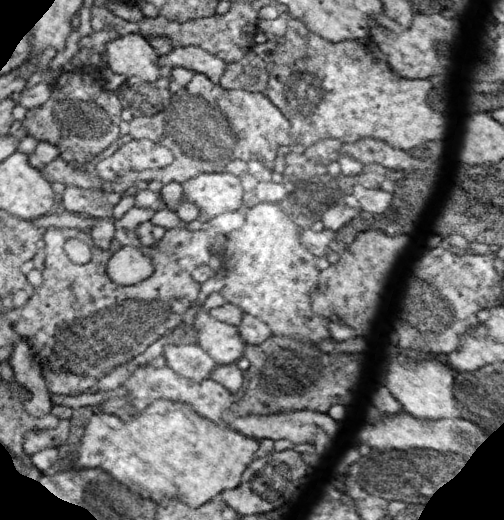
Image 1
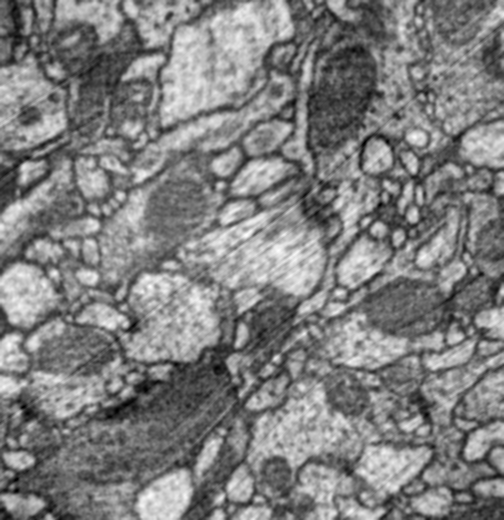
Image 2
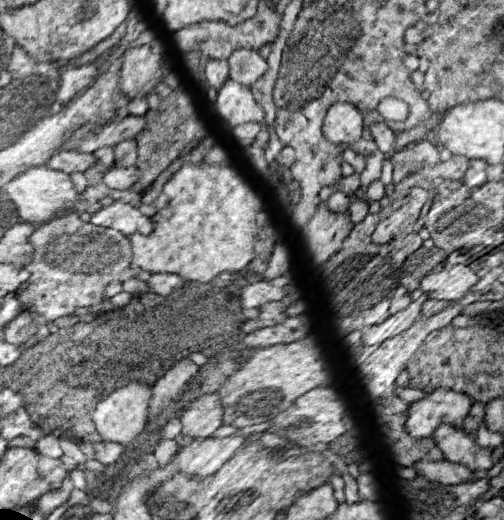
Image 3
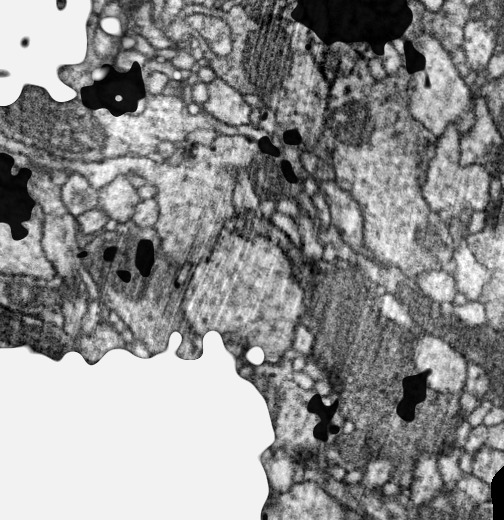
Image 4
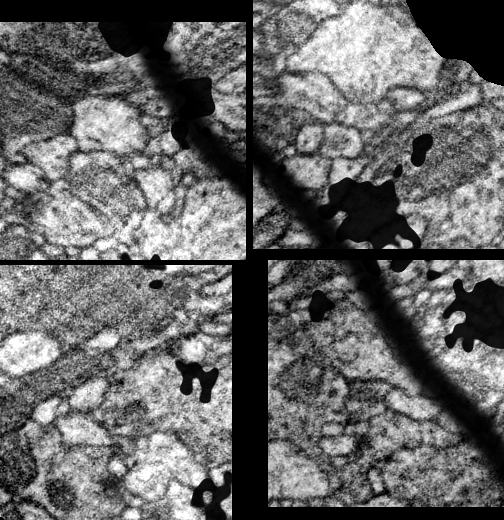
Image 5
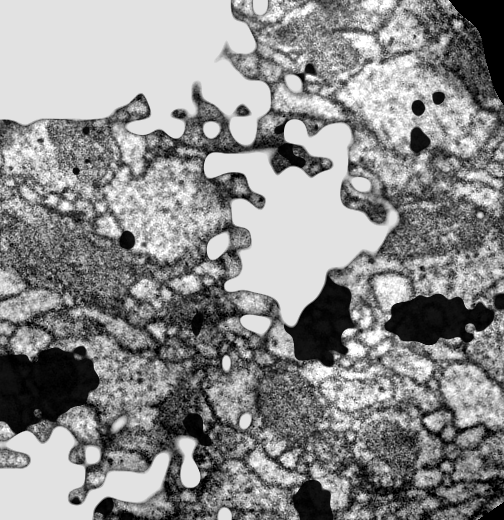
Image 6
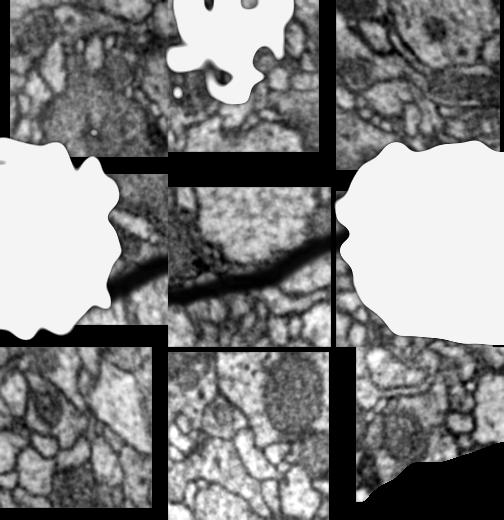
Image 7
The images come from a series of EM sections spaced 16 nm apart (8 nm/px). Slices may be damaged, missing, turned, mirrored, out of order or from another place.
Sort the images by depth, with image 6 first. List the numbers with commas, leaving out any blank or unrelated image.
6, 1, 3, 2, 7, 4, 5

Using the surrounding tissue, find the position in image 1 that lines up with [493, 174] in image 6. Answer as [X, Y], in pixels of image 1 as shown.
[63, 407]

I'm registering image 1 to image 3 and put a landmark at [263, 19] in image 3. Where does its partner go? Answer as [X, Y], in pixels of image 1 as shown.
[148, 390]

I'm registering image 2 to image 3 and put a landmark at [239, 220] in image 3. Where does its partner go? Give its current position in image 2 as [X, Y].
[202, 308]

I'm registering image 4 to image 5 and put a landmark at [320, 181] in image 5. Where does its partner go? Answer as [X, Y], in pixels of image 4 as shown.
[119, 183]

